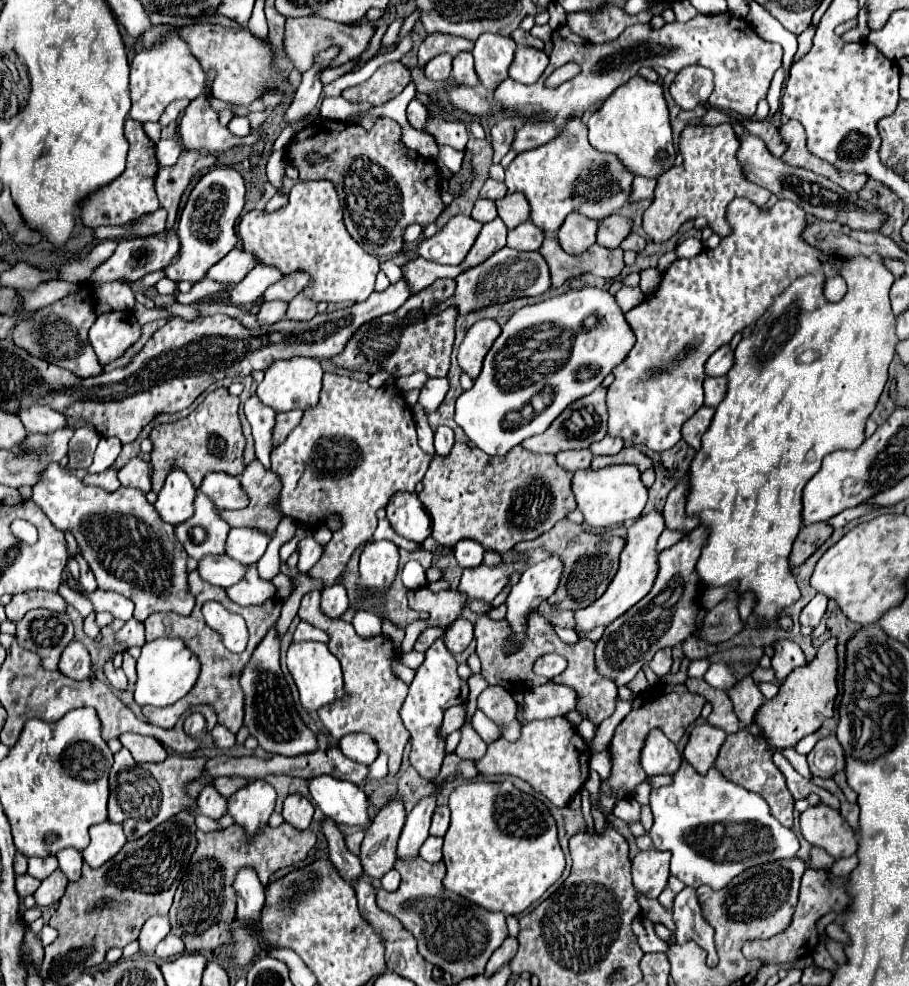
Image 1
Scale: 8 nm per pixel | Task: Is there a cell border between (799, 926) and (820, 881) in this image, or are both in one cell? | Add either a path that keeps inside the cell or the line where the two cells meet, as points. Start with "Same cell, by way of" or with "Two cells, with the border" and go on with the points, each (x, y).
Same cell, by way of (815, 910)

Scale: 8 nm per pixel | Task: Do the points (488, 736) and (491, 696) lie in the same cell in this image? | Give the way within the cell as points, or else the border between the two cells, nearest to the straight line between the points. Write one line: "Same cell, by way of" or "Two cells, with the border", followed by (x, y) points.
Two cells, with the border (478, 709), (482, 710), (500, 728), (501, 736)

